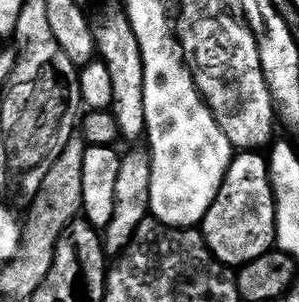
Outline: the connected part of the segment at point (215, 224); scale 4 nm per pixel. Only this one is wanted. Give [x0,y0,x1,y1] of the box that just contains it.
[200,150,278,269]

